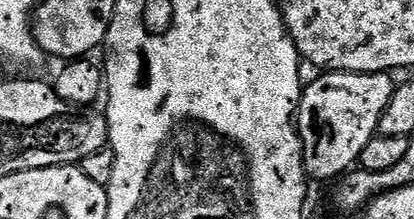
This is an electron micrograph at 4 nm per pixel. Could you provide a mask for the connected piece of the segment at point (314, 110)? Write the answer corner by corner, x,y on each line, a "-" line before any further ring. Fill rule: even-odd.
324,71
317,81
303,86
298,106
298,132
304,148
304,156
309,166
316,165
316,173
320,177
332,177
335,173
344,175
359,162
362,147
377,136
380,120
386,111
387,102
378,96
380,89
388,85
388,77
383,73
345,73
343,71

